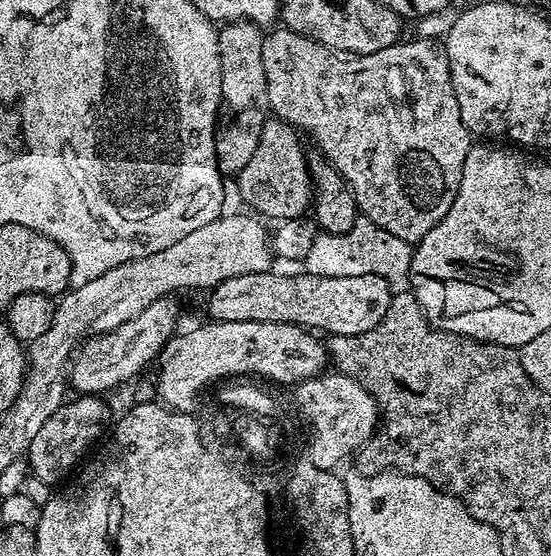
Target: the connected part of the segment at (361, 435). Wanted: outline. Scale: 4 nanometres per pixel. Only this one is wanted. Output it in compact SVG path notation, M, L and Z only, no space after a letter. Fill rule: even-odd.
M326 372L297 383L295 390L298 391L294 398L298 401L303 416L310 421L310 430L314 433L310 438L308 462L317 470L333 471L337 462L344 461L349 454L350 457L357 455L379 429L380 409L373 396L347 374Z

